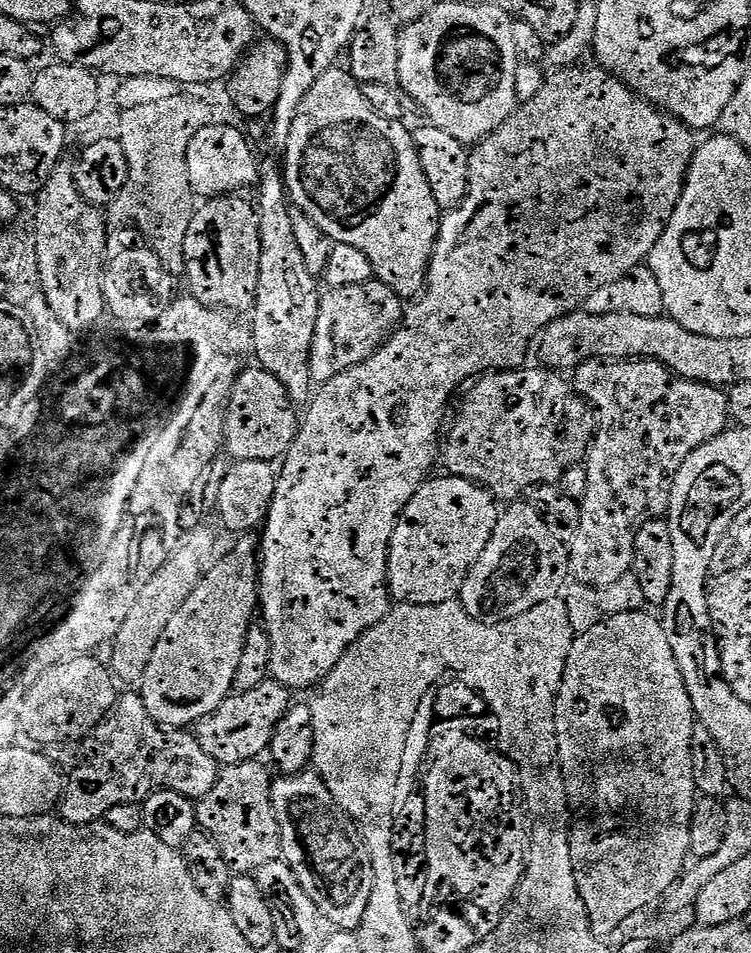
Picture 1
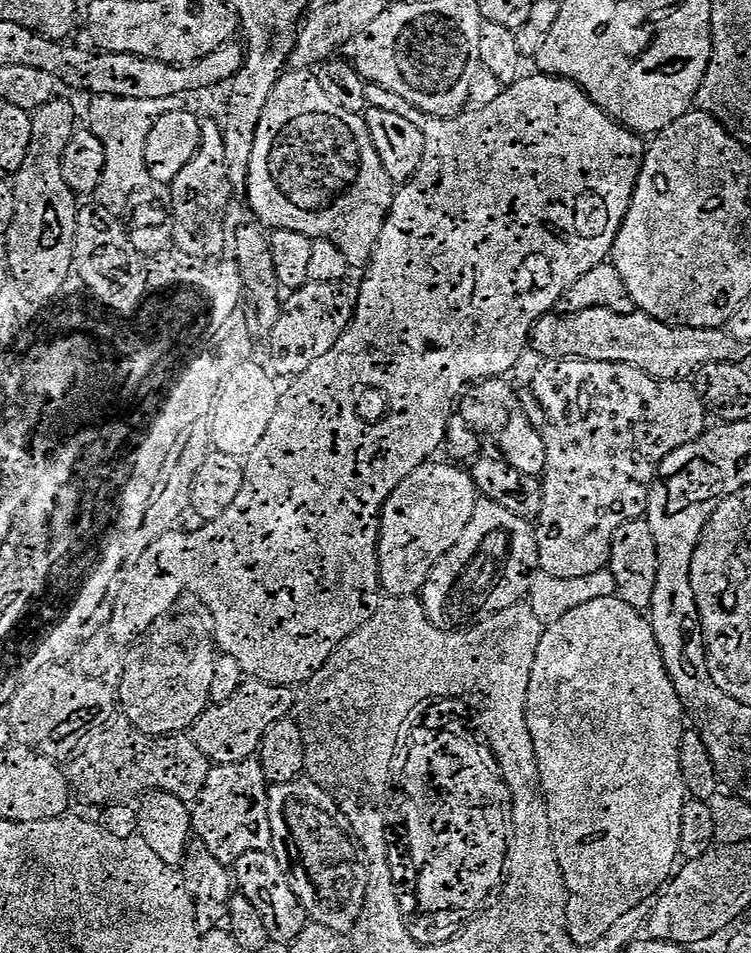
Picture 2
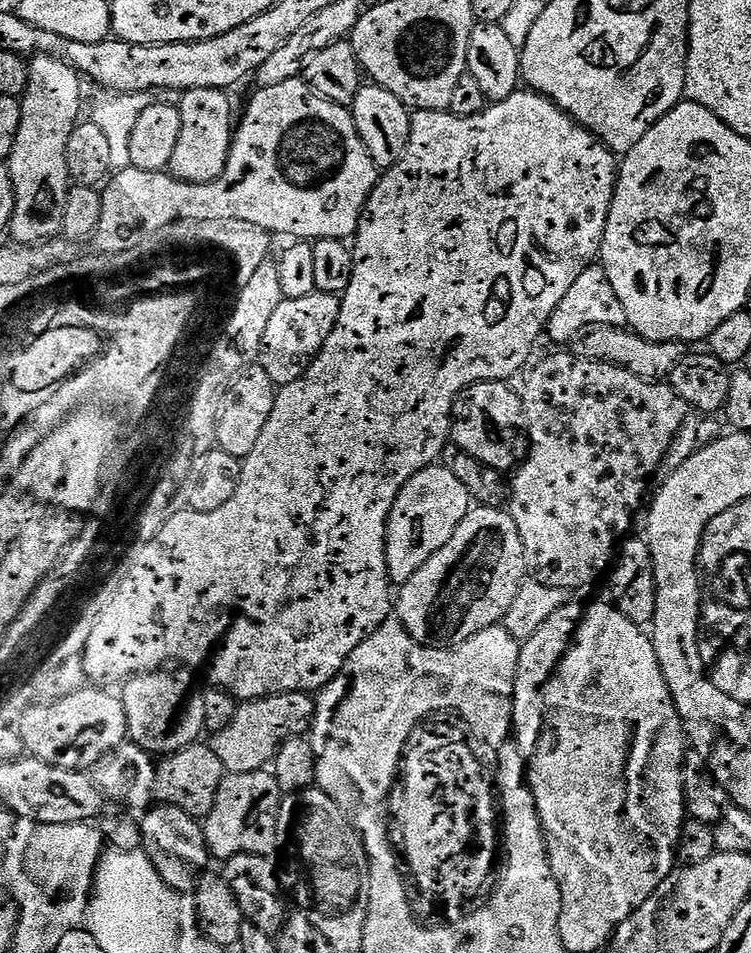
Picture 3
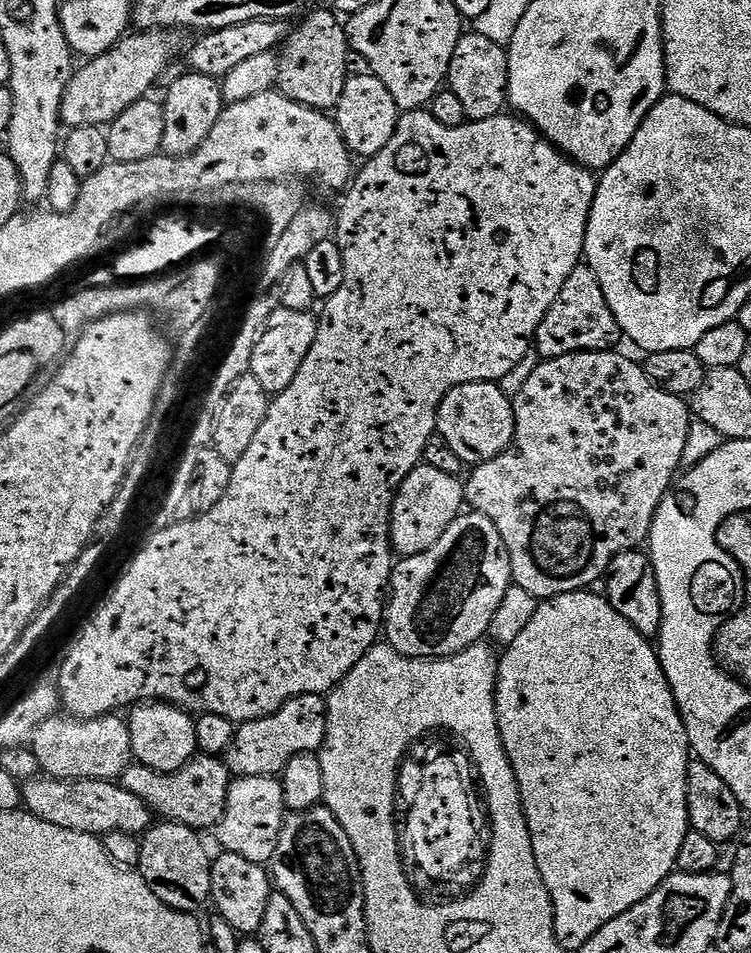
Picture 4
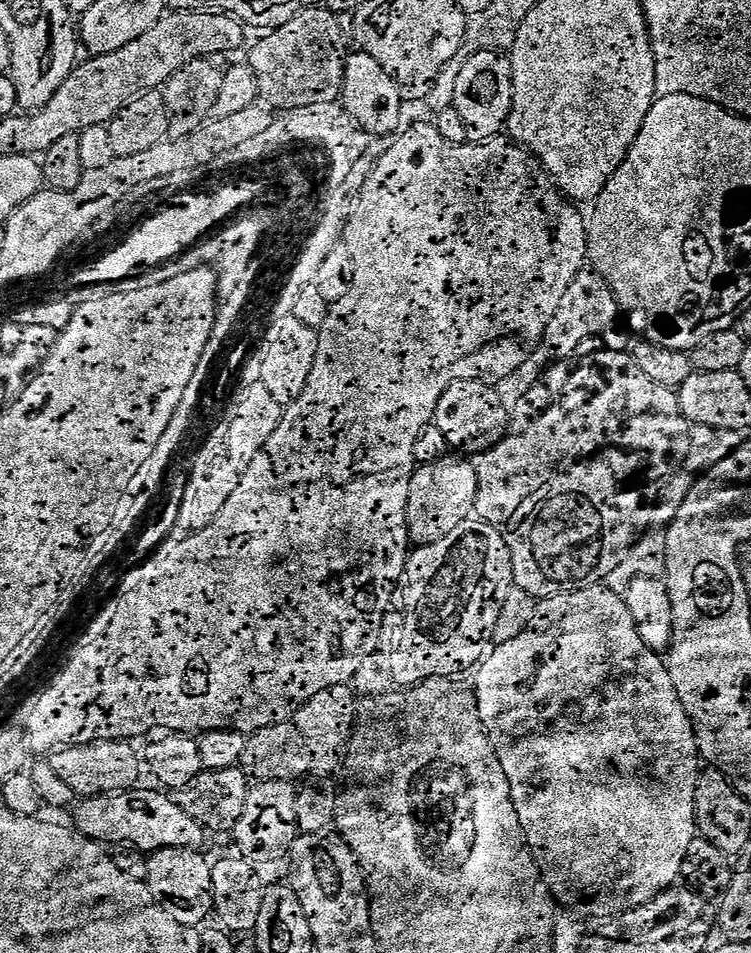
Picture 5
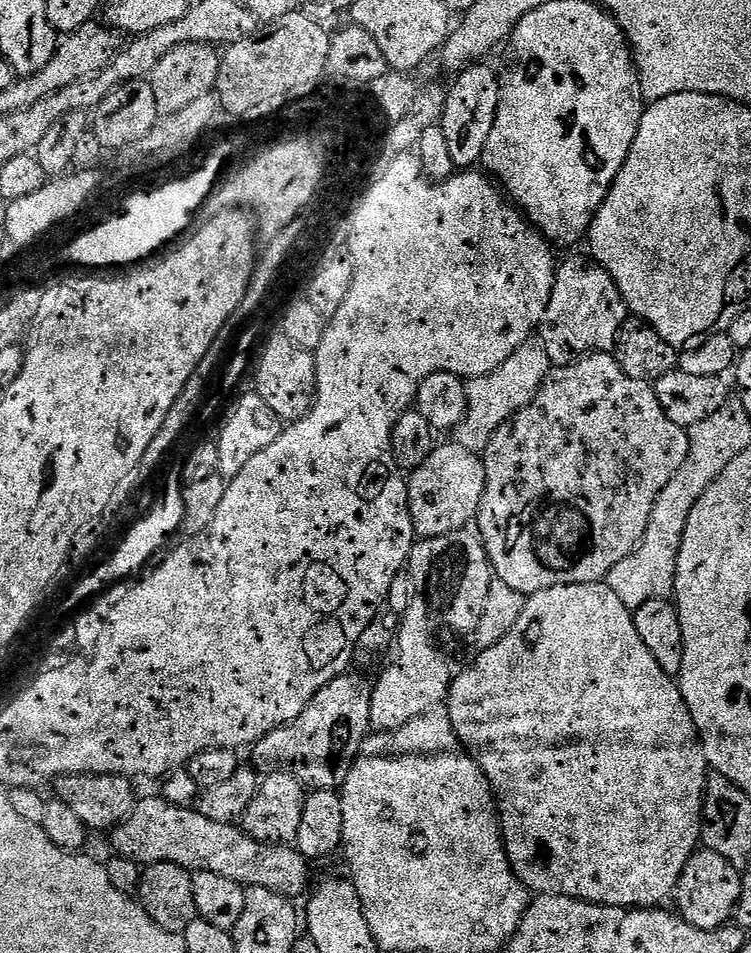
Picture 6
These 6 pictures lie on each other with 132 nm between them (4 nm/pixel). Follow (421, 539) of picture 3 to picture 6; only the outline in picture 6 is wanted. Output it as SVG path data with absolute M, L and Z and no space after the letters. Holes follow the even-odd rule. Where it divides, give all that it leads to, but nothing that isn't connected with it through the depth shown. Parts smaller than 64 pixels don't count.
M449 442L433 447L430 458L407 477L407 482L408 509L417 537L441 536L467 529L475 521L486 486L486 470L473 449Z

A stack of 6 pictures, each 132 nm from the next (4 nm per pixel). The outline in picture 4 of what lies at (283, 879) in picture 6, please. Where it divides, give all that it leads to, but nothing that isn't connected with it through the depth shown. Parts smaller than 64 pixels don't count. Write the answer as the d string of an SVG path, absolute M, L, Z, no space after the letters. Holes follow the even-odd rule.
M35 778L23 785L23 807L32 815L74 830L82 834L108 838L111 832L121 832L124 836L143 837L152 827L154 814L140 798L134 798L130 790L110 780L53 780Z

